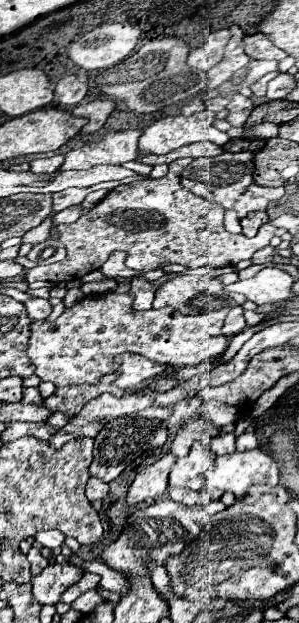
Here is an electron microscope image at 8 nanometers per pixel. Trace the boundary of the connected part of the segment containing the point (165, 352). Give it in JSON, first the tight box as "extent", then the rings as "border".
{"extent":[27,294,229,386],"border":[[[129,294],[87,296],[73,308],[67,308],[57,320],[37,320],[31,324],[27,354],[35,364],[35,374],[55,386],[95,384],[101,376],[111,374],[113,358],[121,352],[133,352],[169,364],[171,368],[197,366],[223,356],[229,340],[221,332],[223,320],[215,312],[183,316],[173,308],[137,312],[131,308]]]}

